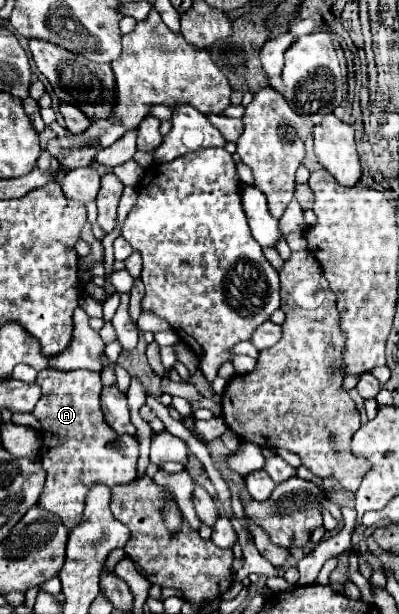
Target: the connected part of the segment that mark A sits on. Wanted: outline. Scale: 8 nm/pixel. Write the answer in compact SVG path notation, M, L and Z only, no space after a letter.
M42 370L38 372L36 382L42 386L42 398L34 406L34 416L42 422L44 430L50 430L50 436L44 438L44 448L40 450L48 478L38 504L48 512L58 514L64 520L64 526L72 530L82 522L84 498L94 484L114 488L136 480L138 442L134 436L118 436L104 422L100 410L102 382L98 372Z

